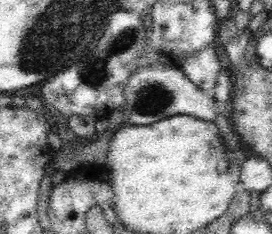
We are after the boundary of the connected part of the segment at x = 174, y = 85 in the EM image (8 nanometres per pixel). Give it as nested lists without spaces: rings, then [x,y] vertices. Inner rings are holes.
[[[145,62],[130,74],[124,83],[124,97],[126,98],[126,108],[128,108],[126,123],[137,126],[150,125],[176,114],[191,115],[210,122],[214,121],[214,117],[219,112],[226,113],[224,107],[227,107],[227,105],[218,103],[214,95],[206,94],[202,88],[195,86],[184,75],[181,68],[170,67],[163,63]]]

